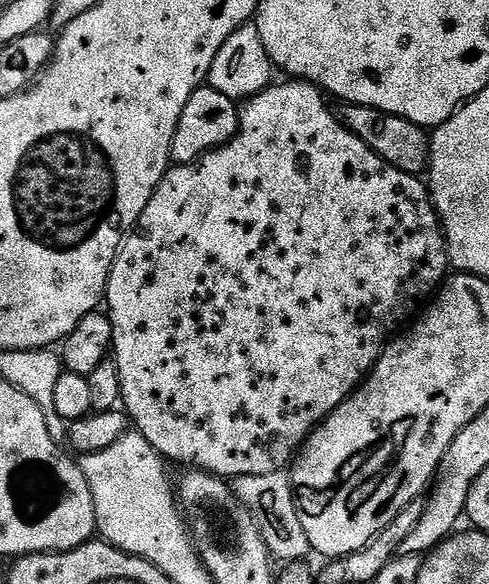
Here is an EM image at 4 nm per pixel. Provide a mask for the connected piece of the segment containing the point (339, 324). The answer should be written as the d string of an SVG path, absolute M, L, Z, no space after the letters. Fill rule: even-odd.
M285 79L282 85L277 84L270 84L268 89L263 90L262 93L256 93L254 97L248 98L240 106L241 126L237 128L236 135L226 145L221 145L218 149L212 149L209 153L204 153L199 160L192 161L190 165L174 164L166 172L165 177L157 184L157 189L151 195L151 199L147 203L143 215L138 219L135 228L121 242L121 247L117 250L113 270L109 276L107 290L107 312L113 324L111 357L119 367L121 405L131 422L132 428L141 433L143 439L147 439L147 443L151 443L151 447L155 447L155 451L160 453L166 462L178 461L181 465L189 465L185 467L192 467L194 470L203 473L211 473L213 476L222 479L236 479L247 475L271 475L272 473L282 472L296 458L301 446L305 443L305 438L325 418L331 416L352 395L354 389L369 376L390 338L418 312L417 305L422 304L421 306L424 306L438 292L439 286L446 280L451 269L449 252L445 249L445 233L441 229L441 220L437 218L437 209L433 206L433 199L429 195L426 182L420 176L404 173L395 167L391 167L391 163L387 163L379 155L375 155L375 151L371 151L371 147L367 147L367 143L363 143L363 139L356 137L345 126L345 122L341 120L336 112L332 113L329 110L329 105L325 102L327 100L326 94L318 89L316 85L312 85L310 81Z

